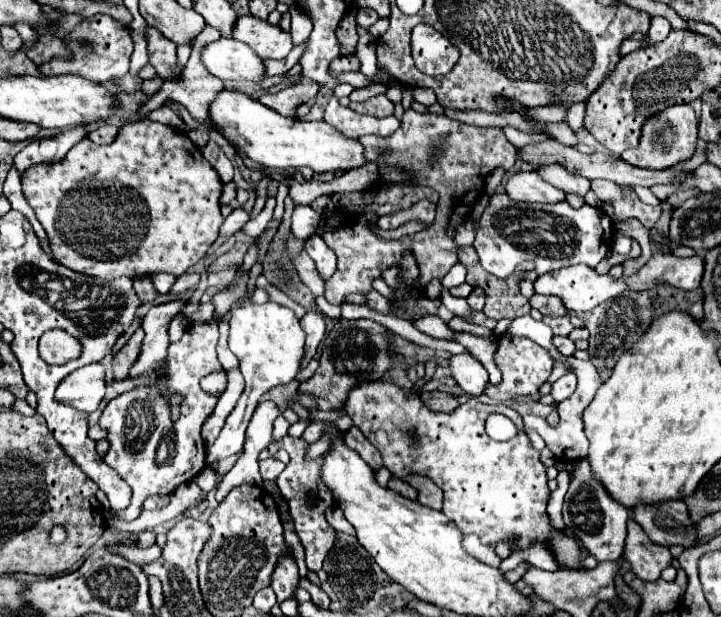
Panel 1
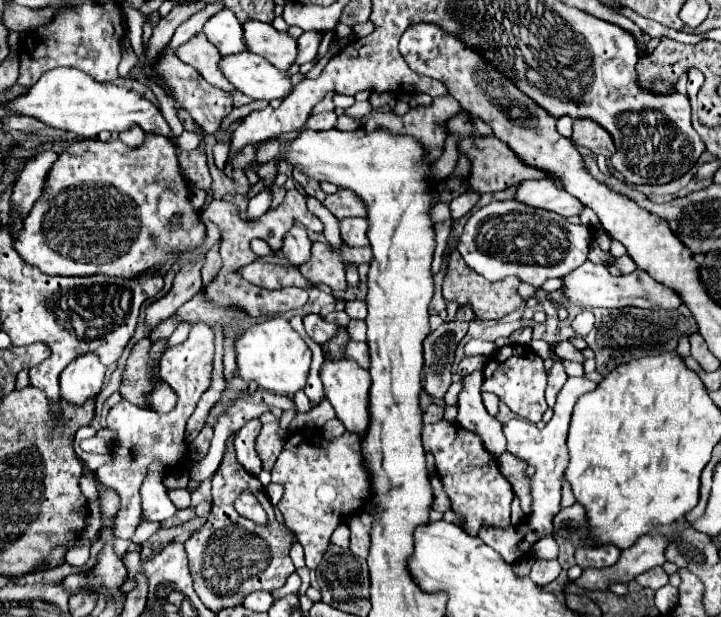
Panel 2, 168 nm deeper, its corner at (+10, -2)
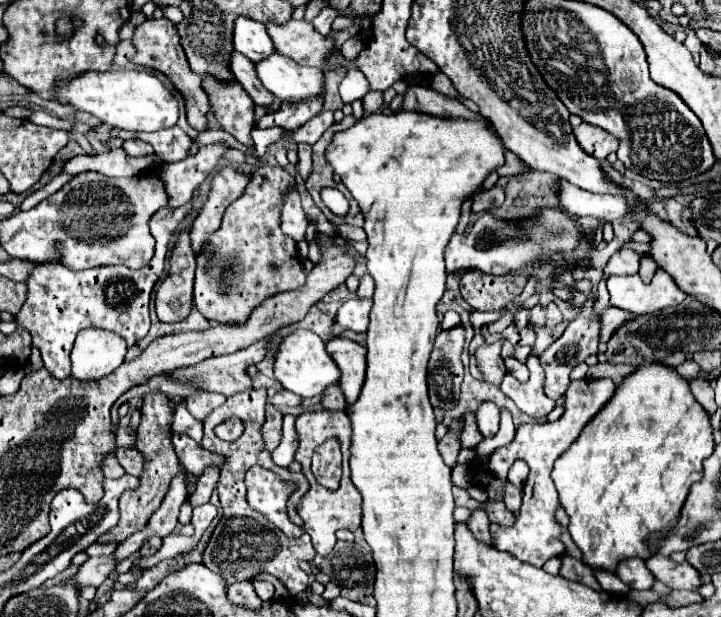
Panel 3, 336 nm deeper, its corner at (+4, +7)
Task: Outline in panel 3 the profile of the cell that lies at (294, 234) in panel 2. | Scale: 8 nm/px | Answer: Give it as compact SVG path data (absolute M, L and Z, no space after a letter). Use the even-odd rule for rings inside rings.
M292 191L286 197L284 207L282 207L282 231L296 241L304 241L306 229L308 229L308 217L302 209L300 195L296 191Z

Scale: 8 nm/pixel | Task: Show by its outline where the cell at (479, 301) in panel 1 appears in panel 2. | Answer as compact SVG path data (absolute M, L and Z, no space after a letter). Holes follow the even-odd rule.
M458 308L452 322L440 326L436 334L430 334L424 342L424 392L434 398L444 398L452 384L452 364L454 352L460 340L468 332L468 322L472 320L470 308Z

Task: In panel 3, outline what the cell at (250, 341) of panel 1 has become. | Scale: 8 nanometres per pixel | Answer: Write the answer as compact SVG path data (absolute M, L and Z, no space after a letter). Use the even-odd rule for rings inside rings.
M296 329L288 337L280 339L274 349L274 377L282 383L284 389L300 395L314 397L320 395L330 383L340 379L340 371L334 365L332 357L326 353L324 341L310 329Z

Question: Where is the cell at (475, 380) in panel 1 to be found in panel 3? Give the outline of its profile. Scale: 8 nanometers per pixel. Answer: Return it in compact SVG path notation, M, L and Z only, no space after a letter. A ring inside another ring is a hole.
M482 401L476 411L476 425L484 437L494 437L500 423L500 411L492 401Z

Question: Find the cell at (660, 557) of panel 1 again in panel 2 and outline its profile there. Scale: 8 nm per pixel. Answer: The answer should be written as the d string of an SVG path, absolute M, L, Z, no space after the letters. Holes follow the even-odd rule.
M652 568L650 572L644 572L640 576L636 576L636 582L644 588L652 588L652 590L658 590L662 586L668 584L668 574L662 570L662 568Z

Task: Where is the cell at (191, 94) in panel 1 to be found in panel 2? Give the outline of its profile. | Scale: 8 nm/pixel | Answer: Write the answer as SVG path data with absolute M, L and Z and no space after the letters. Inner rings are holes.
M134 125L130 130L120 132L118 138L130 147L138 147L144 141L144 132L139 126Z

